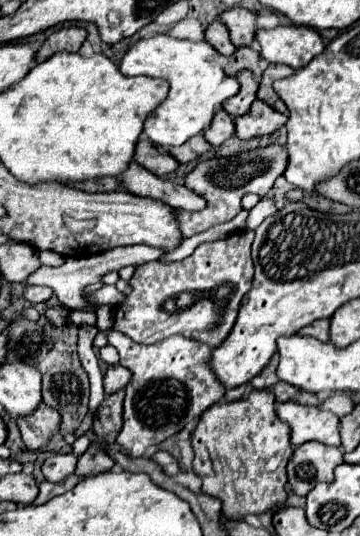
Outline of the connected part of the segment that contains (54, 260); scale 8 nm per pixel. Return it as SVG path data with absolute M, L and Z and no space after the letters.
M38 250L38 256L40 256L40 264L42 266L60 266L60 264L66 262L66 258L62 254L56 254L56 252Z

